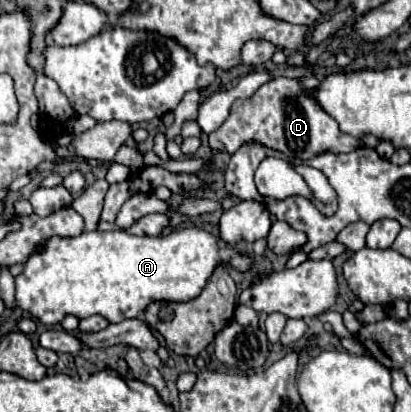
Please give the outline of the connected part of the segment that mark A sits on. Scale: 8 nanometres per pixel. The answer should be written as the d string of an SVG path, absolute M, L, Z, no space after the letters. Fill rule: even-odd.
M202 228L174 230L174 232L170 232L168 236L156 236L156 238L148 238L148 236L132 236L132 234L124 232L124 230L112 230L112 232L82 232L82 234L76 236L76 238L52 236L50 240L46 240L46 244L42 244L42 252L32 252L32 254L28 256L28 260L24 262L24 270L16 276L16 304L18 304L24 312L32 314L36 320L40 320L40 322L46 324L46 326L58 324L58 322L60 322L64 316L68 316L68 314L72 314L72 316L76 316L76 318L88 318L88 316L100 314L100 316L104 316L108 322L122 322L124 318L136 318L136 316L140 316L140 314L144 312L144 308L146 308L150 302L154 302L154 300L186 302L186 300L196 298L196 296L202 292L202 288L206 286L206 282L208 282L210 274L214 272L214 268L220 266L220 264L230 264L230 266L234 266L236 270L244 272L244 270L250 268L250 258L244 256L244 254L240 254L240 250L238 250L236 246L222 244L218 238L214 238L212 234L208 234L208 232L202 230Z

